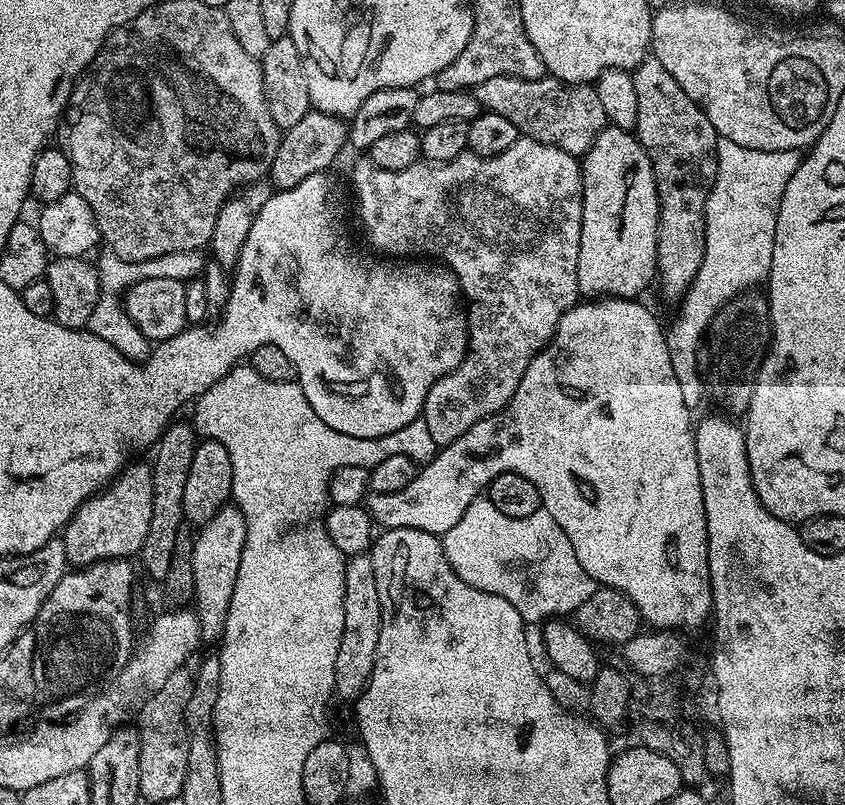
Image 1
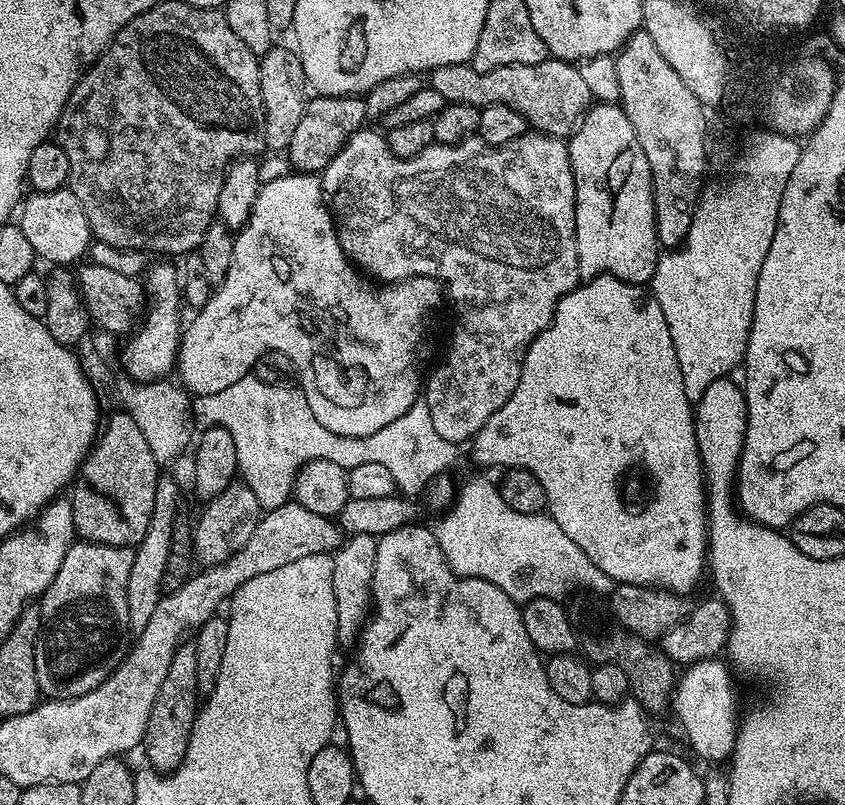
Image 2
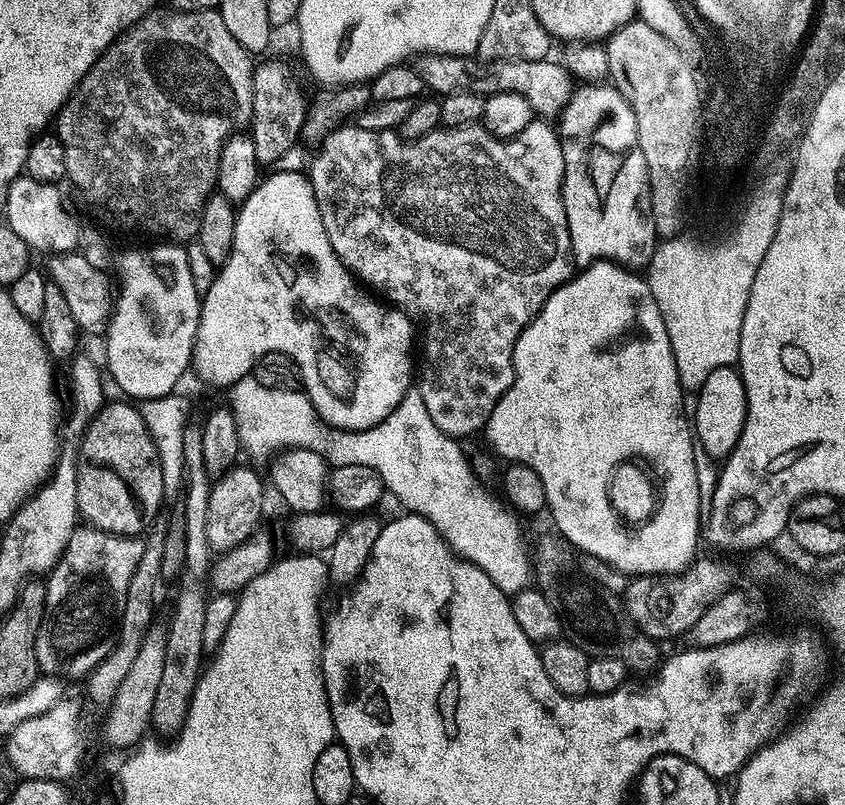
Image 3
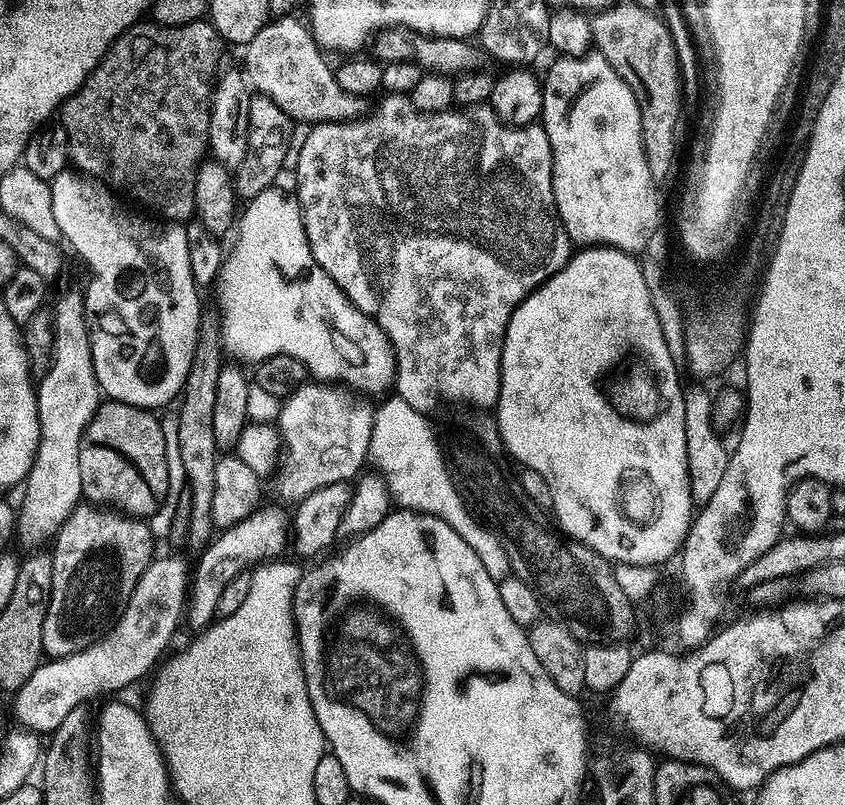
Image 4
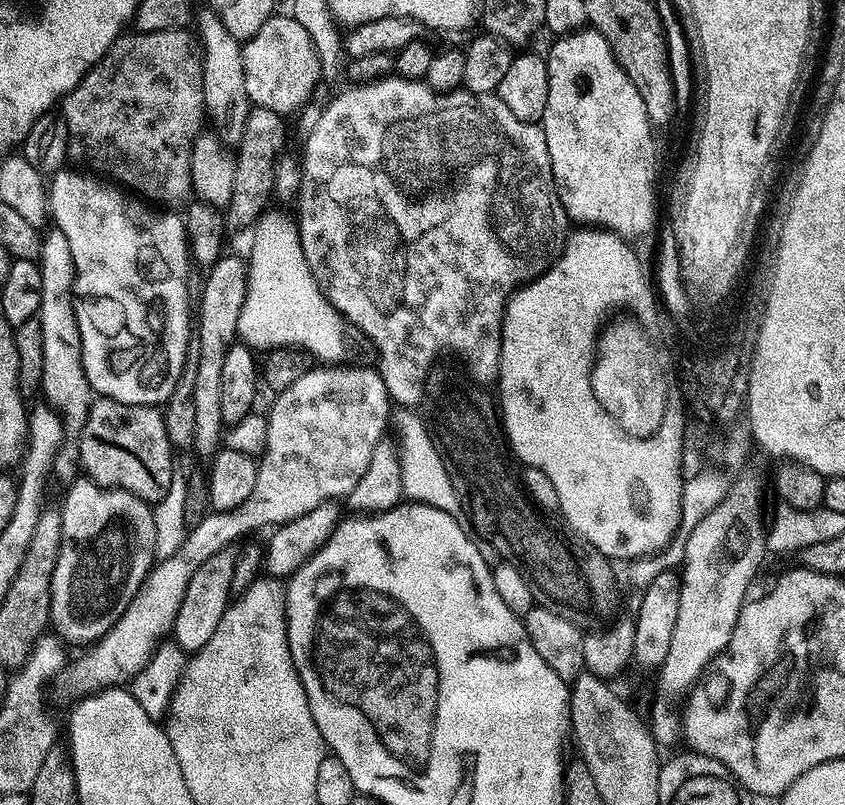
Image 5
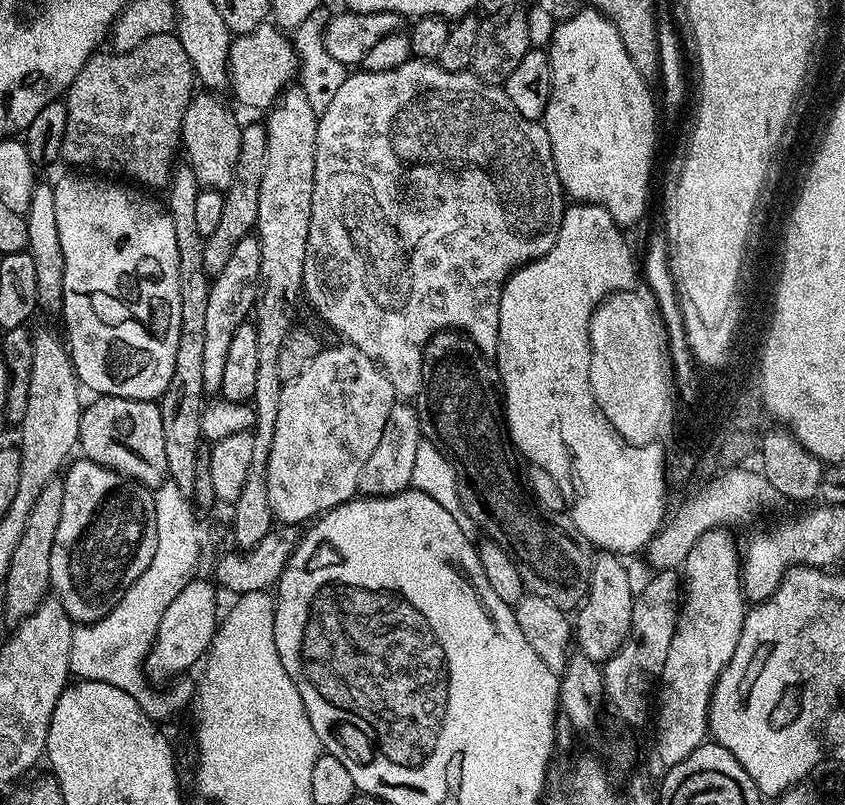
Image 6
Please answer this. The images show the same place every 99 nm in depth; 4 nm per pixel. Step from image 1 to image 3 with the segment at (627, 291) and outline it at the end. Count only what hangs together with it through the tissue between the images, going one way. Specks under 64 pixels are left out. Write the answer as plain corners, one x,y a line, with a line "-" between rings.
588,82
580,87
568,97
567,104
558,116
558,135
564,159
562,198
570,230
572,259
575,267
580,270
597,260
611,260
629,270
647,269
658,245
658,237
652,221
646,158
642,158
638,146
634,110
630,110
626,98
611,83

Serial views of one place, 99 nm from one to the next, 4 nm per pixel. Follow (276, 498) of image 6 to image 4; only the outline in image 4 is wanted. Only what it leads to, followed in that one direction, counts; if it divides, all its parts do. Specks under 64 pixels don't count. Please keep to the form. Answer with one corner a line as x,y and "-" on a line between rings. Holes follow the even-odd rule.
309,382
294,394
290,394
280,406
278,431
286,449
286,464
292,469
288,472
288,492
295,498
309,496
314,490
330,484
352,482
361,475
360,467
369,459
368,447
372,437
373,405
363,404
351,391
327,382
-
172,555
176,556
164,556
161,560
159,557
148,564
135,584
134,594
130,594
130,602
124,607
120,620
109,628
101,640
95,640
86,650
73,656
45,659
38,666
38,670
30,674
26,686
14,693
13,700
16,701
12,704
11,715
14,720
16,715
16,720
20,723
17,725
21,729
37,734
51,734
58,726
62,726
62,721
66,719
66,714
70,714
70,710
85,705
88,702
86,700
96,695
103,687
108,692
128,688
135,680
142,679
144,675
147,677
161,663
179,622
182,622
190,588
190,564
188,566
180,557
183,555

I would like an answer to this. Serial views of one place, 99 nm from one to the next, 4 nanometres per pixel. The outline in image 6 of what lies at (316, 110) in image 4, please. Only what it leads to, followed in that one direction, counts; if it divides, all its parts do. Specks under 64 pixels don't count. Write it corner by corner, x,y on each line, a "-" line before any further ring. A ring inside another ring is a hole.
271,22
259,24
252,32
237,35
228,55
230,92
236,95
240,104
248,108
267,110
280,99
281,92
289,87
288,80
297,75
297,51
293,41
-
286,36
286,37
284,37

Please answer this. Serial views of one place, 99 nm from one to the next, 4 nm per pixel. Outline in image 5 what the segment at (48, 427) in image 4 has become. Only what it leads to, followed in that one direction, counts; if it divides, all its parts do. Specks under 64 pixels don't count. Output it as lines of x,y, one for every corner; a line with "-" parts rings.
55,226
43,233
40,246
40,273
42,274
42,302
40,303
40,325
42,326
42,382
40,392
49,408
60,416
65,439
56,453
54,476
63,482
71,482
78,476
78,457
80,446
75,439
79,437
88,421
88,407
92,404
94,393
82,366
82,338
78,330
76,305
72,287
76,281
74,254
70,254
70,241
66,234

